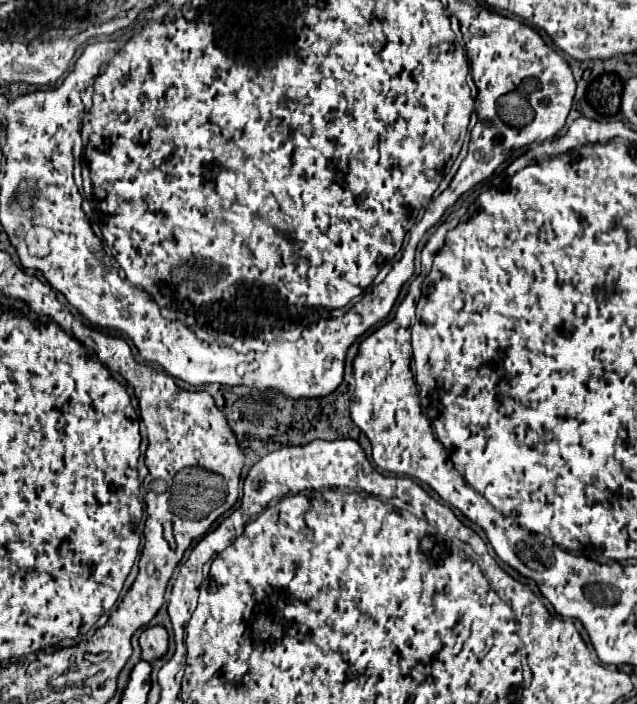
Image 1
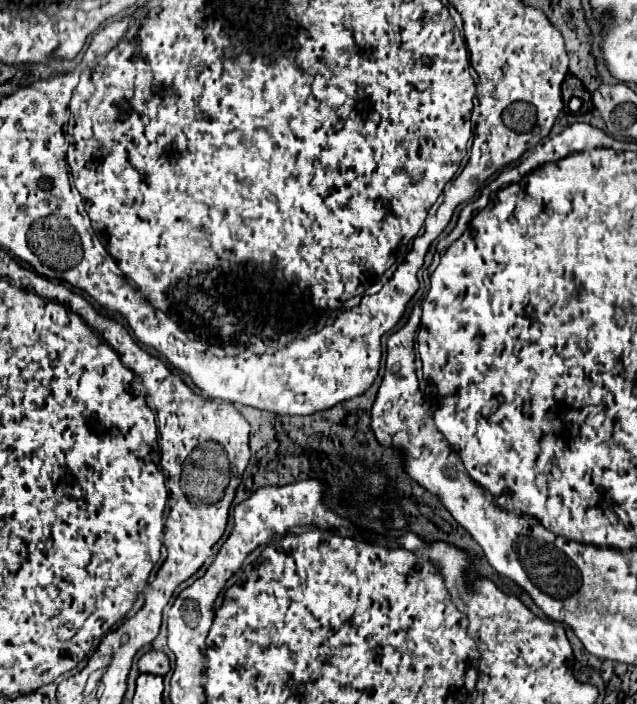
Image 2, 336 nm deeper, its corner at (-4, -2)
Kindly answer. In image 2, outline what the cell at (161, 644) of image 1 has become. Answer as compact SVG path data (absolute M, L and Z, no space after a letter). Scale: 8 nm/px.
M150 650L138 660L138 668L140 668L142 674L160 674L160 676L164 676L170 670L168 656L164 652Z

